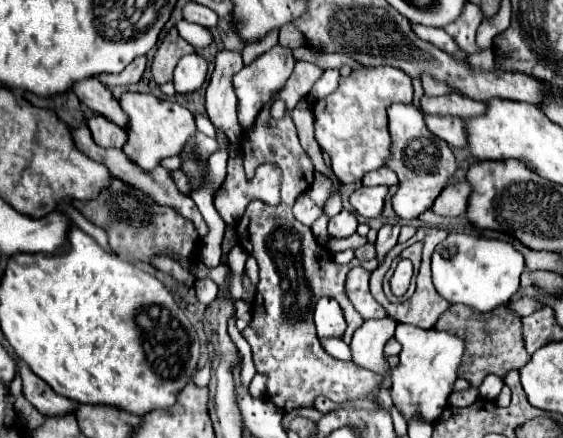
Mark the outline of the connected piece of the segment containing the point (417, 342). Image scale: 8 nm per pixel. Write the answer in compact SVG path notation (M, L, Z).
M402 323L396 327L396 333L394 333L396 341L402 345L400 363L396 367L390 367L388 363L376 365L378 361L374 357L368 357L364 331L368 331L368 329L362 325L360 329L356 329L356 333L352 337L352 343L350 343L352 361L360 367L372 369L374 373L378 373L382 377L390 377L390 381L392 381L390 391L392 391L394 405L404 413L406 419L410 419L410 415L416 415L420 411L420 415L424 419L436 421L438 415L446 407L446 399L452 393L454 381L458 379L458 367L460 367L460 361L466 351L466 341L462 337L448 333L448 331L420 329L420 327Z

